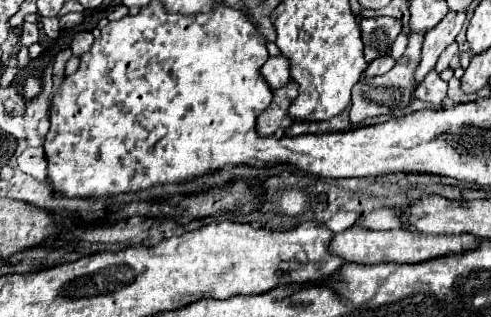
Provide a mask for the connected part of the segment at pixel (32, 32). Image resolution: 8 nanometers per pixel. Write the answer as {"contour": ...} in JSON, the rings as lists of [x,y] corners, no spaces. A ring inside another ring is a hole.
{"contour":[[[24,23],[20,45],[30,47],[32,43],[38,43],[38,37],[40,37],[40,27],[36,23]]]}

